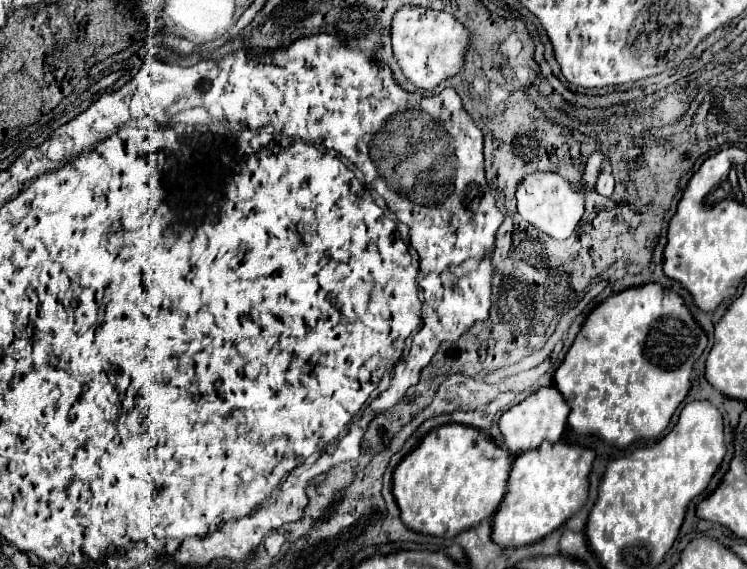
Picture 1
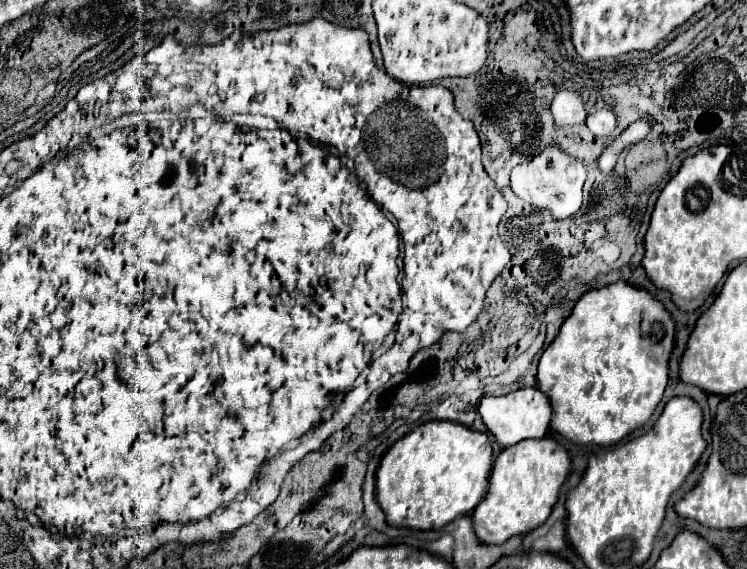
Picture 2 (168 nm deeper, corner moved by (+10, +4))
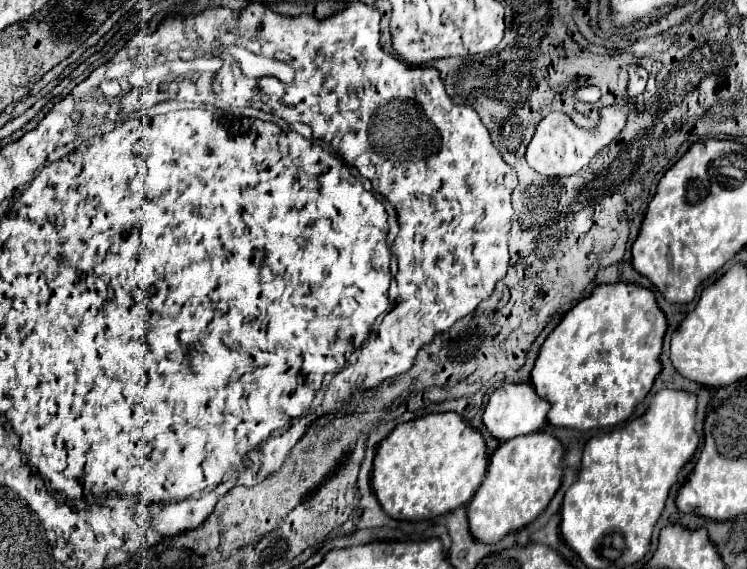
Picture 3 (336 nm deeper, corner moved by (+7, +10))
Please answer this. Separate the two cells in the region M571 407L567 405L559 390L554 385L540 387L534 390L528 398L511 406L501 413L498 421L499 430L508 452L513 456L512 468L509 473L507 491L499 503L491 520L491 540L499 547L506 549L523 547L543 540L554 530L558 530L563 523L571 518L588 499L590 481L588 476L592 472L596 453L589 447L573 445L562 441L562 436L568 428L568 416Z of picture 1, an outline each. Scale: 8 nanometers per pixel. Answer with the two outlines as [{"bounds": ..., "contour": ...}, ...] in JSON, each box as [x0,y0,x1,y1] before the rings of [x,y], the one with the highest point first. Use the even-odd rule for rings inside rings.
[{"bounds":[498,385,571,456],"contour":[[[554,385],[540,387],[534,390],[528,398],[522,402],[511,406],[508,410],[501,413],[498,421],[499,430],[508,452],[511,456],[521,455],[528,450],[535,450],[544,443],[556,443],[562,441],[562,436],[568,428],[568,416],[571,407],[567,405],[559,390]]]},{"bounds":[491,441,596,548],"contour":[[[565,441],[544,443],[535,450],[516,455],[512,461],[506,494],[491,520],[491,540],[499,547],[518,548],[543,540],[554,530],[558,530],[586,503],[590,489],[588,476],[592,472],[595,457],[596,453],[593,449],[583,448],[581,445],[577,446]]]}]

